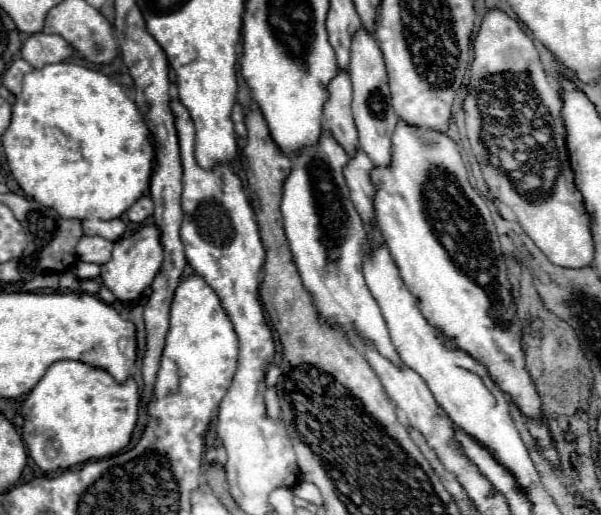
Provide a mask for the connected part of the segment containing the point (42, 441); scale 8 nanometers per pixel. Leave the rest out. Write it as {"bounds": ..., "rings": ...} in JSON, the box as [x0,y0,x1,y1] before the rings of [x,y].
{"bounds":[23,361,139,471],"rings":[[[57,361],[23,403],[23,441],[43,471],[69,469],[89,459],[115,457],[131,439],[137,411],[139,391],[133,377],[119,383],[105,369],[81,361]]]}

